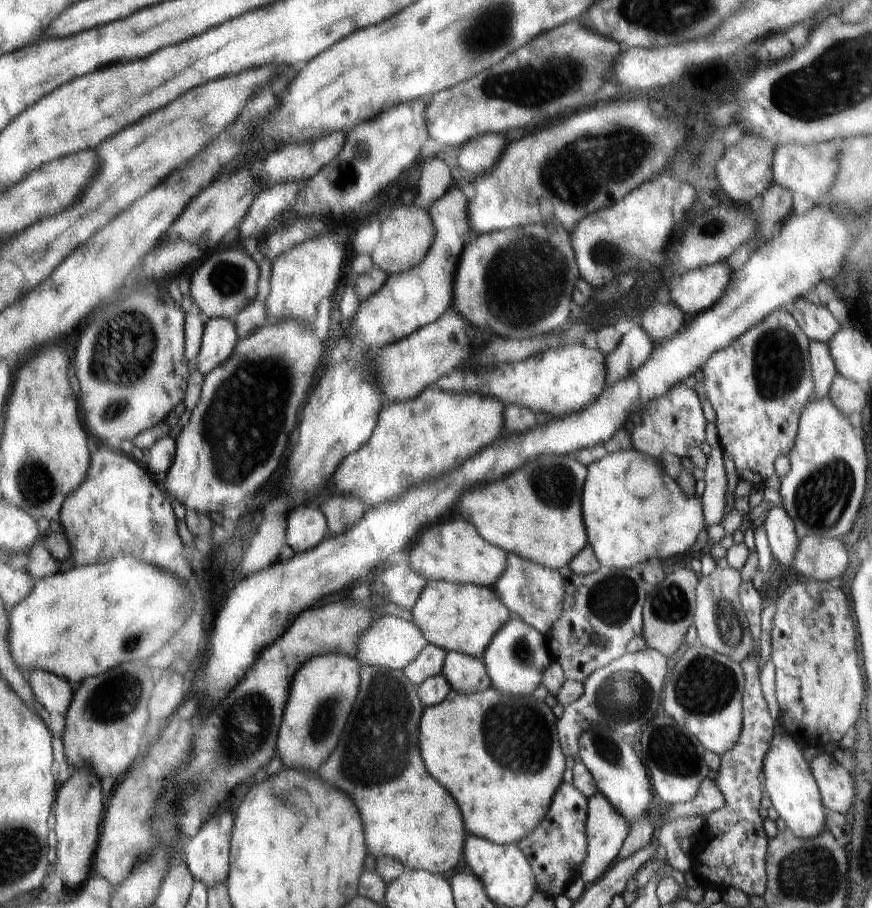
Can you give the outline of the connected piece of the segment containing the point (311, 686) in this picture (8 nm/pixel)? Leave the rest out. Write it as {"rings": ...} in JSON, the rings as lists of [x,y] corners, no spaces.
{"rings":[[[326,653],[313,656],[296,671],[278,733],[278,756],[286,768],[318,772],[322,762],[337,748],[336,744],[341,740],[342,730],[345,730],[358,698],[361,670],[360,662],[354,657],[344,653]]]}

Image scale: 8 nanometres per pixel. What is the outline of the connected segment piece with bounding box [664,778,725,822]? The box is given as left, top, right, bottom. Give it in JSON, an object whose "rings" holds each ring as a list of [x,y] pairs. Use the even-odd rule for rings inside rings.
{"rings":[[[706,778],[701,782],[697,796],[692,801],[671,805],[664,813],[666,822],[677,821],[681,818],[693,816],[705,817],[714,811],[720,810],[725,805],[725,797],[715,780]]]}

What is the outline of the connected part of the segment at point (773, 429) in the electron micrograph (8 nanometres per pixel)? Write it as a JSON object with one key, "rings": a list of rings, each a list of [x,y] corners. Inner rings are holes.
{"rings":[[[775,310],[770,318],[765,318],[751,328],[718,350],[718,354],[711,354],[710,362],[706,361],[701,370],[706,398],[716,414],[716,430],[719,430],[723,455],[732,459],[740,479],[750,482],[754,490],[764,490],[766,482],[776,476],[774,461],[792,450],[801,412],[816,398],[816,394],[812,364],[809,361],[811,341],[790,311]]]}

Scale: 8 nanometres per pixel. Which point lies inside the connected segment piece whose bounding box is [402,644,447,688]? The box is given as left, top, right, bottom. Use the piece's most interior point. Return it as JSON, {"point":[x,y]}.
{"point":[430,662]}

